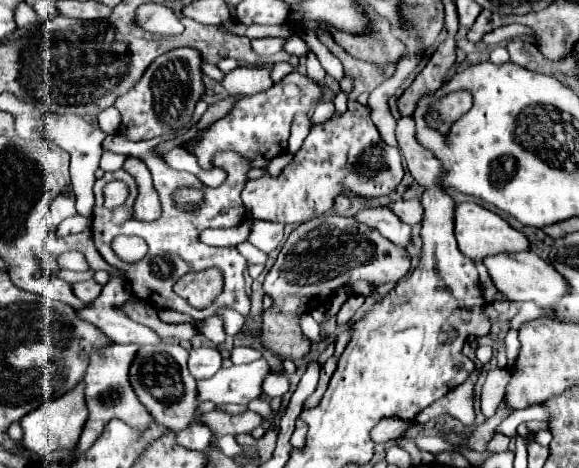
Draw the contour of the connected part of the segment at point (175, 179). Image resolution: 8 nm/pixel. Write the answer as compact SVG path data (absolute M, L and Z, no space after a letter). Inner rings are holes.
M109 135L105 139L105 147L109 151L115 151L115 153L129 153L129 155L135 155L135 157L143 157L151 175L153 175L153 181L155 181L155 189L159 189L159 195L161 195L161 203L163 203L163 215L157 219L157 221L151 221L151 223L143 223L143 221L137 221L133 219L133 203L135 203L135 197L137 197L137 185L135 185L135 179L127 173L127 171L113 171L113 173L105 173L101 179L97 179L95 183L95 211L93 211L93 239L95 239L95 247L97 251L103 255L103 259L119 269L127 281L131 283L131 289L133 293L137 295L137 291L145 291L145 299L149 299L155 307L161 307L161 309L177 309L177 311L183 311L187 315L191 315L193 319L197 321L203 321L211 315L215 315L221 307L229 307L237 313L241 313L243 317L249 315L249 297L245 293L245 277L243 277L243 271L247 269L247 261L245 257L237 251L237 247L209 247L209 245L201 245L197 241L197 235L207 229L207 227L235 227L243 221L245 217L245 205L241 201L241 191L247 183L247 173L251 171L251 161L241 157L239 153L235 151L219 151L213 155L213 167L217 169L223 169L227 173L227 179L211 189L211 187L205 187L205 201L191 209L191 211L183 211L175 205L173 201L173 191L181 189L181 187L193 187L193 189L199 189L199 185L203 185L193 173L187 173L187 171L175 171L171 169L165 161L163 161L163 155L157 151L157 145L161 145L165 139L151 139L151 141L141 141L141 143L131 143L131 141L125 141L125 137L117 137L117 135ZM107 181L123 181L127 187L129 187L129 197L125 199L123 205L115 207L113 211L107 211L103 209L103 187L107 185ZM115 229L121 233L121 235L137 235L137 237L143 237L149 245L149 253L145 259L141 259L139 263L125 263L121 259L117 259L117 255L113 255L113 249L111 249L111 241L115 239ZM209 267L217 267L223 271L223 277L225 277L225 289L223 293L215 299L215 303L207 309L195 309L191 305L187 305L183 299L179 299L175 293L173 293L173 285L179 277L183 277L185 273L189 271L199 271L199 269L209 269Z

